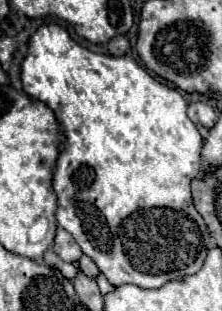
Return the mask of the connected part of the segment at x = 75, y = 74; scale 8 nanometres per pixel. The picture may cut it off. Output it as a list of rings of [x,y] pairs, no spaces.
[[[48,23],[38,27],[38,31],[30,37],[28,41],[28,53],[20,65],[20,81],[24,87],[24,93],[36,101],[46,103],[58,121],[60,133],[66,135],[64,141],[60,143],[60,155],[56,159],[56,171],[54,171],[54,193],[56,193],[56,221],[60,227],[64,227],[80,245],[82,253],[88,255],[98,269],[106,275],[106,279],[116,287],[116,285],[124,285],[124,283],[134,283],[142,289],[158,289],[164,283],[172,281],[172,279],[180,279],[186,275],[194,275],[202,263],[204,263],[204,219],[198,215],[198,211],[194,209],[192,203],[192,195],[190,195],[190,179],[198,175],[200,171],[200,151],[202,151],[202,137],[196,129],[196,125],[188,119],[186,115],[186,99],[172,87],[160,83],[158,79],[154,79],[152,75],[148,75],[148,71],[144,67],[140,67],[132,57],[124,55],[124,57],[112,57],[112,55],[100,55],[100,53],[92,53],[90,49],[78,45],[64,27],[56,25],[56,23]]]

